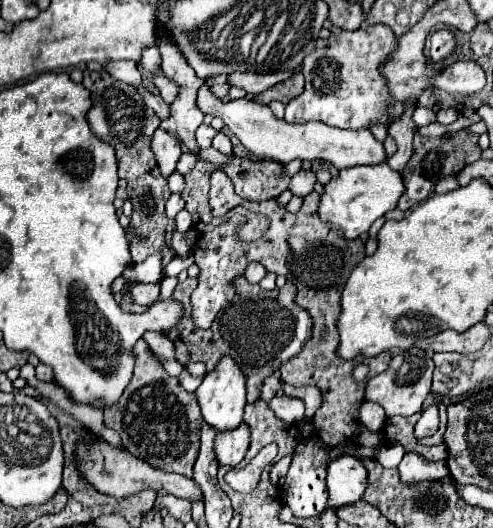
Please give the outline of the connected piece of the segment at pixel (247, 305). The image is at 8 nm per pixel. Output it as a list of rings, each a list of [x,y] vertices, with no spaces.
[[[187,277],[183,283],[177,285],[177,289],[171,295],[173,301],[179,301],[183,305],[183,319],[177,327],[177,339],[175,339],[177,361],[181,365],[189,361],[203,361],[207,365],[207,371],[211,371],[219,363],[219,357],[229,355],[243,369],[243,375],[247,377],[247,401],[249,403],[257,401],[261,381],[269,377],[275,369],[279,369],[285,361],[289,361],[293,355],[297,355],[311,337],[313,321],[311,315],[295,303],[295,285],[287,281],[281,289],[265,291],[259,285],[251,285],[243,277],[237,279],[235,281],[237,293],[233,301],[217,315],[217,319],[209,329],[199,329],[191,321],[189,297],[195,287],[197,279]]]

